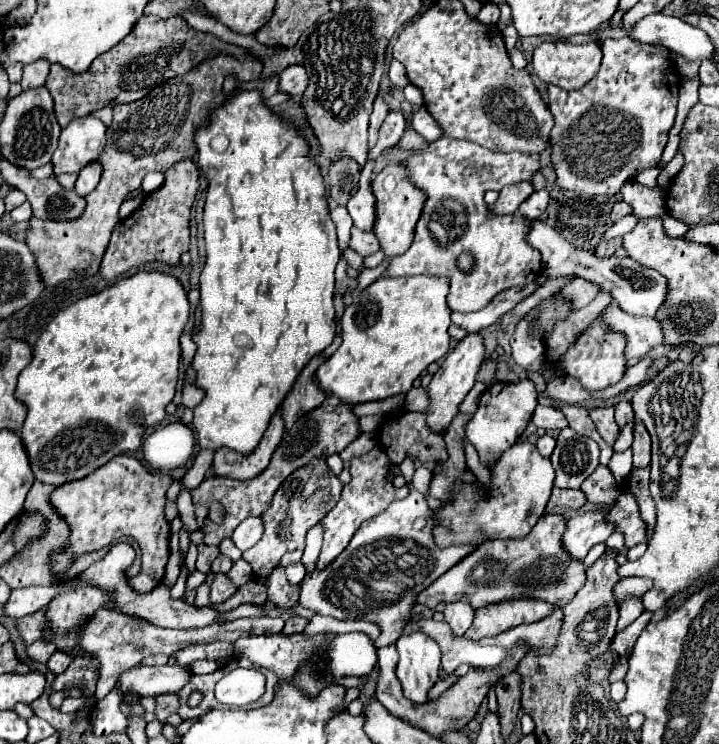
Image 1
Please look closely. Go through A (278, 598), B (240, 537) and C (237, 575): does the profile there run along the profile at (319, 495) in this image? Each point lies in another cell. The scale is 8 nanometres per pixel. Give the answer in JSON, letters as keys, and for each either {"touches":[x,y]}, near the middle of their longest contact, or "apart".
{"A":{"touches":[272,571]},"B":{"touches":[260,536]},"C":{"touches":[249,564]}}

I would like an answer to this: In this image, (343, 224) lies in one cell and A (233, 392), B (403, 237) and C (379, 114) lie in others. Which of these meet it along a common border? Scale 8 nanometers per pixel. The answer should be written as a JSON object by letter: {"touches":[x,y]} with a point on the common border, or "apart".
{"A":{"touches":[335,229]},"B":"apart","C":"apart"}

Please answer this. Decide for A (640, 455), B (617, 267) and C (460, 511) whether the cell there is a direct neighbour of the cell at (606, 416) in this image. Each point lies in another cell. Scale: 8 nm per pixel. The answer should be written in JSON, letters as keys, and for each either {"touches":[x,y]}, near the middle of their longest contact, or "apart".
{"A":"apart","B":"apart","C":"apart"}

